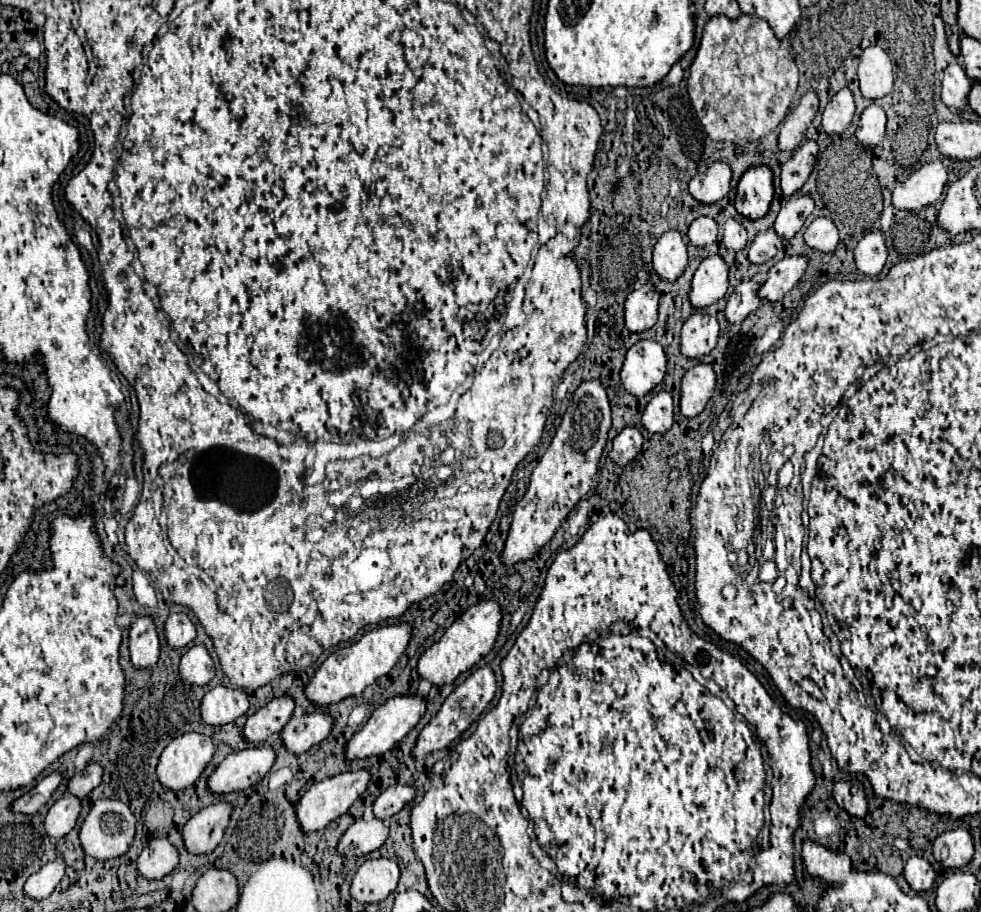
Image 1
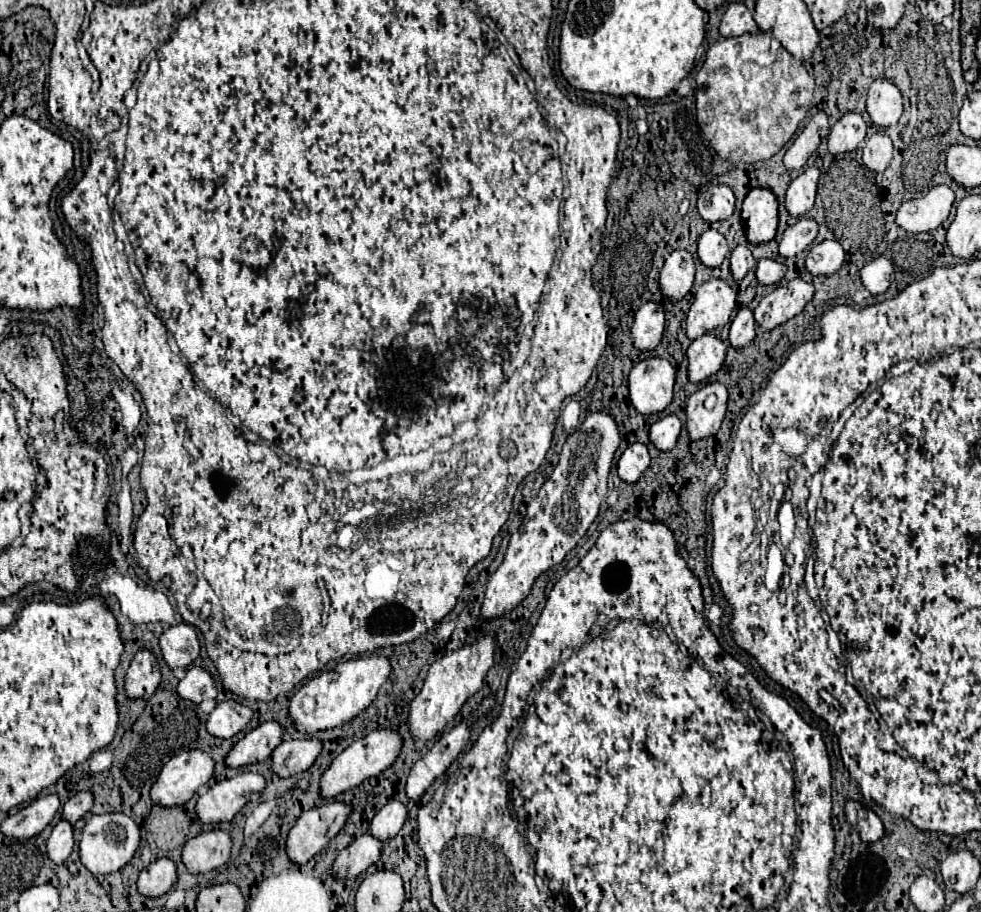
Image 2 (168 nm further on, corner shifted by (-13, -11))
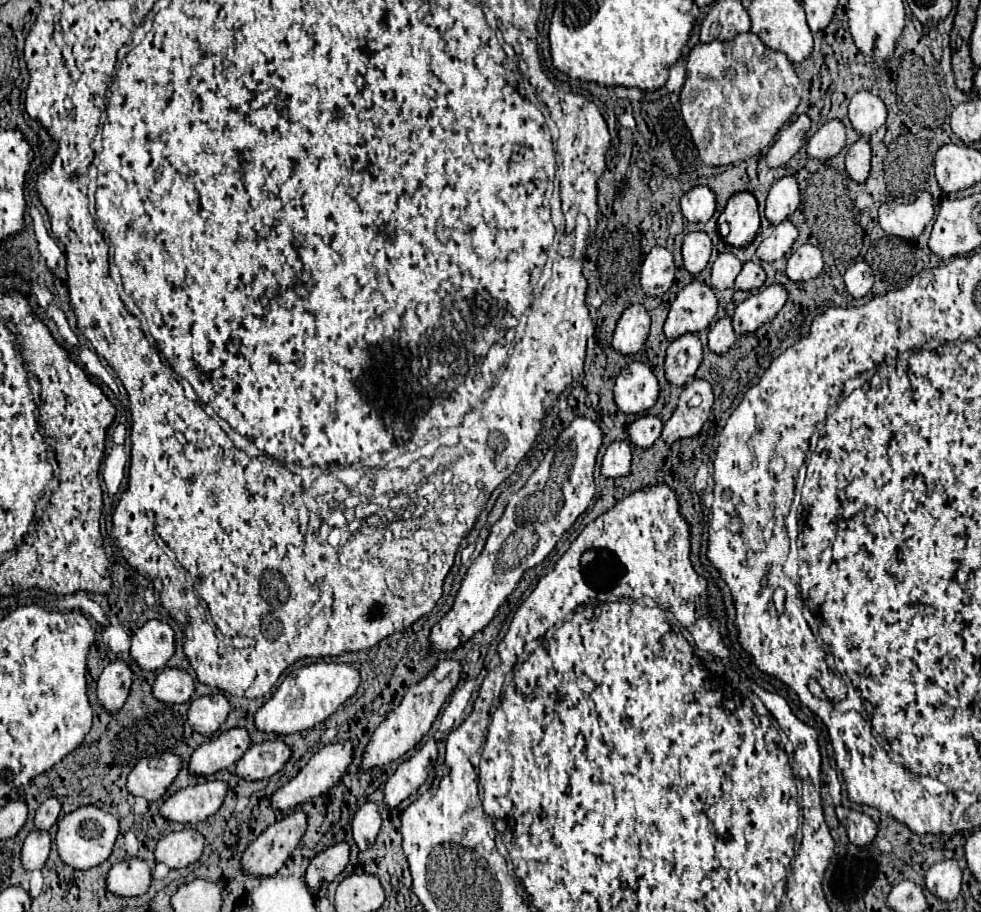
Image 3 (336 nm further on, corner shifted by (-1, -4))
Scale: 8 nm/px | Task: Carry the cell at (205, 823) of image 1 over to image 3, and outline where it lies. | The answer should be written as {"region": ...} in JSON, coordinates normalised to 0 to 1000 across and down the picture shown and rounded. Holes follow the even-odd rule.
{"region":[[[187,909],[187,911],[180,911],[180,913],[172,913],[172,916],[168,916],[160,922],[156,935],[158,935],[158,944],[168,946],[172,953],[191,951],[193,946],[199,946],[205,940],[205,935],[207,935],[207,916],[199,909]]]}

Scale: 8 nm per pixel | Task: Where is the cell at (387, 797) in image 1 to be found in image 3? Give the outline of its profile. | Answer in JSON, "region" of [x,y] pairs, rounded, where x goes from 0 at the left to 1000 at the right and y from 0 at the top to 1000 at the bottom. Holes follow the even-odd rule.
{"region":[[[376,878],[362,891],[360,902],[358,902],[360,922],[366,929],[366,933],[372,933],[382,924],[386,907],[388,907],[388,896],[384,889],[384,883]]]}

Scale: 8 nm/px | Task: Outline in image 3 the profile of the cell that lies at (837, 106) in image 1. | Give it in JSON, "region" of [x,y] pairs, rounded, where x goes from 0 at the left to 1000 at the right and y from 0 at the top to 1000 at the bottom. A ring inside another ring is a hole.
{"region":[[[849,130],[841,135],[823,157],[823,170],[827,174],[843,177],[851,172],[861,161],[861,139],[857,133]]]}

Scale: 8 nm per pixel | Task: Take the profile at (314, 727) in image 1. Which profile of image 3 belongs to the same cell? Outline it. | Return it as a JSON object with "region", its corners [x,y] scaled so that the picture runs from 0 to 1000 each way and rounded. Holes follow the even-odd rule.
{"region":[[[270,813],[250,823],[250,828],[242,834],[240,848],[244,854],[250,856],[272,854],[282,848],[295,830],[297,821],[288,813]]]}

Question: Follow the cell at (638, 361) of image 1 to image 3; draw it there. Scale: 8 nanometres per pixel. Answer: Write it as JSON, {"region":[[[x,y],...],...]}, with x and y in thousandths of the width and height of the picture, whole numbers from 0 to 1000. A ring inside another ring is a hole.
{"region":[[[655,396],[639,398],[629,411],[625,438],[635,453],[653,455],[668,444],[672,435],[672,420],[668,409]]]}

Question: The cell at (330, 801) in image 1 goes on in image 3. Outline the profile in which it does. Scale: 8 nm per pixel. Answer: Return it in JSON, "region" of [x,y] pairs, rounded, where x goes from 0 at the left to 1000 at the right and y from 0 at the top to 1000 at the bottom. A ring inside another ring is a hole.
{"region":[[[309,889],[293,894],[291,898],[274,905],[260,922],[252,927],[246,938],[246,953],[254,962],[274,962],[280,959],[297,933],[307,922],[313,907],[313,896]]]}

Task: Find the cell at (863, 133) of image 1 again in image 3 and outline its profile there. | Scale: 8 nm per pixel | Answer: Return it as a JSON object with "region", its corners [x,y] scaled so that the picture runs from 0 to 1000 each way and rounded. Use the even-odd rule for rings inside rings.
{"region":[[[876,152],[863,166],[861,174],[863,192],[874,201],[882,201],[886,192],[886,177],[888,177],[888,159],[882,152]]]}

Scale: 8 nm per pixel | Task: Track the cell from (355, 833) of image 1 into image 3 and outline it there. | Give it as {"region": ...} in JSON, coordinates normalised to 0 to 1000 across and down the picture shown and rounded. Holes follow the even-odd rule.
{"region":[[[344,924],[339,929],[333,929],[325,938],[321,938],[313,951],[311,968],[317,975],[323,975],[327,970],[335,970],[356,946],[356,927]]]}

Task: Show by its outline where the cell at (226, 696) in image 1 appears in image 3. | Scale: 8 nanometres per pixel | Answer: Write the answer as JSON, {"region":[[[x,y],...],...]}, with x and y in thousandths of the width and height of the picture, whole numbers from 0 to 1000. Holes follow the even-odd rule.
{"region":[[[213,762],[195,769],[191,793],[205,806],[219,804],[231,788],[233,769],[227,762]]]}

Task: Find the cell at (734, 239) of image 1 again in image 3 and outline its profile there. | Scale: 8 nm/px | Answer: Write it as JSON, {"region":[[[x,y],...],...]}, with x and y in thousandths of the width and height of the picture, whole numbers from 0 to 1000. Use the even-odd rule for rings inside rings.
{"region":[[[733,277],[725,293],[725,315],[743,317],[749,310],[749,304],[755,297],[755,288],[747,277]]]}

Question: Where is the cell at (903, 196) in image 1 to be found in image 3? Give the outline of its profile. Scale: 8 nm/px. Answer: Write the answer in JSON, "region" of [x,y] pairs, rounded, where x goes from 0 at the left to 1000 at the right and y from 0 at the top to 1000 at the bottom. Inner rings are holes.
{"region":[[[941,209],[927,225],[902,223],[896,227],[896,249],[910,260],[931,262],[941,255],[945,245],[951,240],[951,216]]]}

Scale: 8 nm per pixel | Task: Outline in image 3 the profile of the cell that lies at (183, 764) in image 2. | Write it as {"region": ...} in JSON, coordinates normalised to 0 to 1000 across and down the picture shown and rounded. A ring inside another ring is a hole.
{"region":[[[166,826],[162,830],[146,832],[134,843],[129,852],[129,867],[138,874],[160,878],[180,852],[182,841],[185,832],[176,826]]]}

